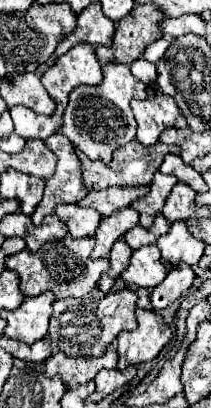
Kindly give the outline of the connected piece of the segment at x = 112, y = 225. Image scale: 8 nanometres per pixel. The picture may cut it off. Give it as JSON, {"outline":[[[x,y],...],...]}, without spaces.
{"outline":[[[125,207],[125,209],[117,209],[113,215],[103,217],[99,223],[99,229],[95,233],[95,249],[91,253],[93,259],[97,257],[107,257],[111,251],[111,245],[123,237],[125,231],[129,231],[131,227],[135,227],[139,221],[139,213],[133,207]]]}

